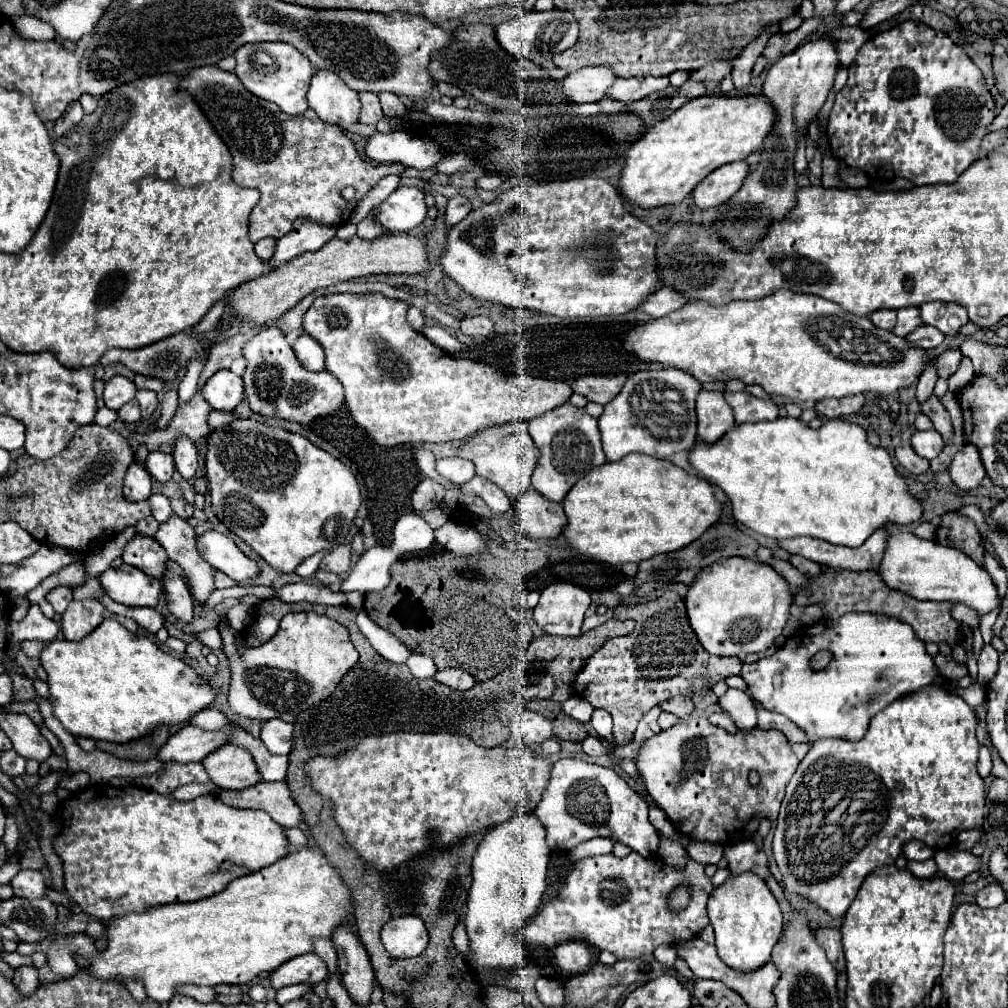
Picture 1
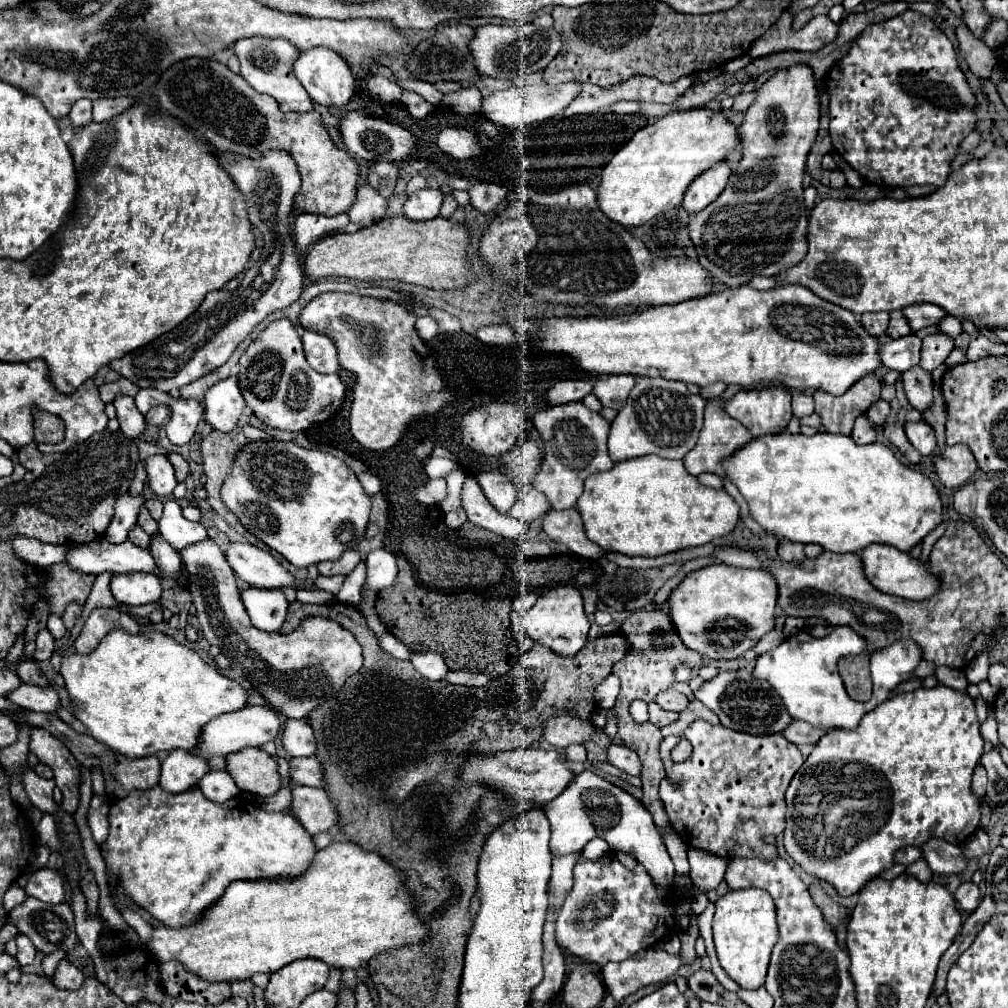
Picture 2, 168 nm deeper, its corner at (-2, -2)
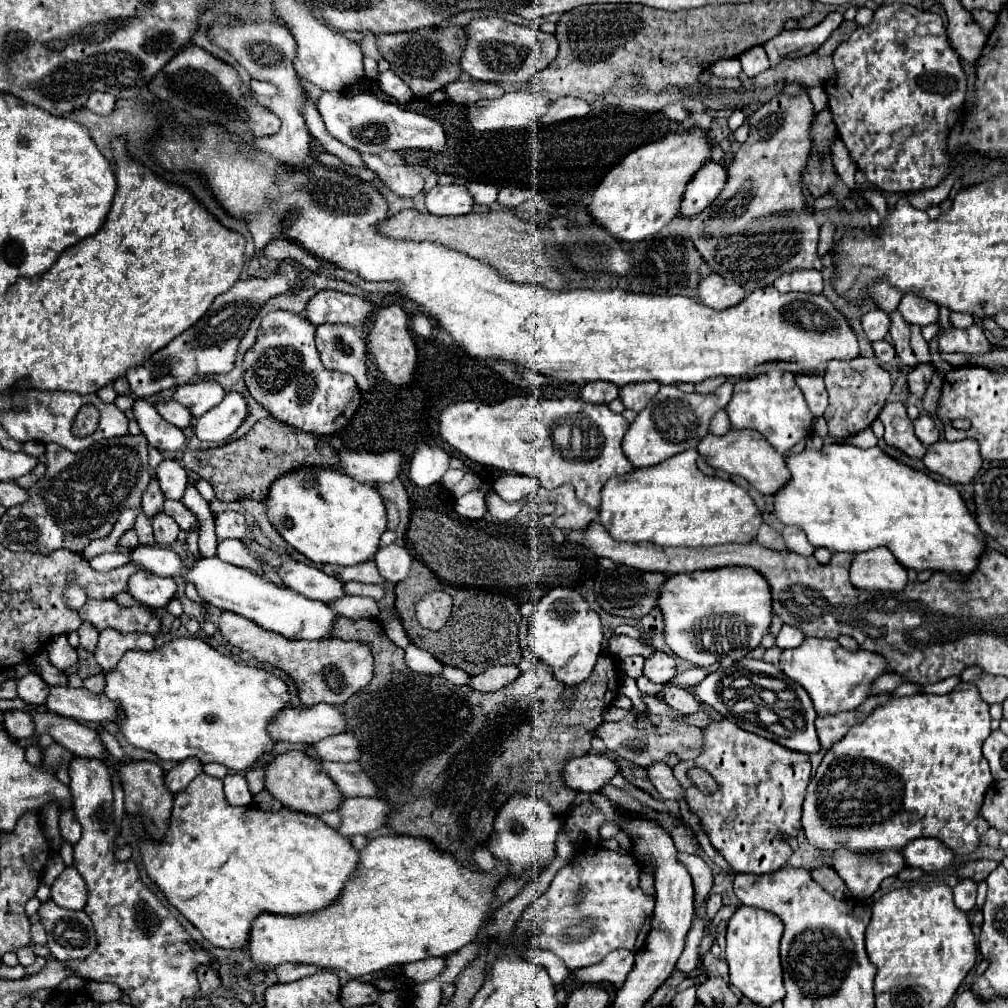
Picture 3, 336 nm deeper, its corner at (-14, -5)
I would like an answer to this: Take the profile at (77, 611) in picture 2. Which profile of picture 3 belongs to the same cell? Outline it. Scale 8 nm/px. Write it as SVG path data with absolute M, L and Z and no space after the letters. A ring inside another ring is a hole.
M84 622L80 628L78 628L78 634L80 634L80 646L86 650L86 652L94 652L94 648L96 648L96 644L98 644L98 630L92 626L92 624L88 624L88 622Z

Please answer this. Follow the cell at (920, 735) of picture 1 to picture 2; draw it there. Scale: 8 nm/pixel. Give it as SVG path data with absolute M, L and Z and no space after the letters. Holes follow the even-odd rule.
M934 687L934 689L916 689L912 693L898 693L878 705L872 713L868 713L860 725L854 731L842 731L832 729L828 731L814 747L810 757L804 761L804 765L798 769L796 777L790 781L790 787L786 791L786 829L784 829L784 849L794 859L796 865L800 865L808 875L814 875L820 881L830 883L840 897L852 897L856 895L866 881L878 877L886 869L894 865L894 853L902 847L916 845L922 847L930 837L942 837L944 841L950 841L954 845L962 845L970 839L970 835L978 829L980 821L980 805L978 797L972 791L972 773L978 765L982 753L984 753L984 739L978 731L980 721L976 717L974 701L966 693L958 693L950 687Z

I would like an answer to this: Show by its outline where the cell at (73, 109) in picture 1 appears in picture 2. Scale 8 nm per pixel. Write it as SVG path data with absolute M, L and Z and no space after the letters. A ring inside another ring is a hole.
M80 99L72 105L70 109L70 123L72 127L82 127L92 119L92 101L90 99Z

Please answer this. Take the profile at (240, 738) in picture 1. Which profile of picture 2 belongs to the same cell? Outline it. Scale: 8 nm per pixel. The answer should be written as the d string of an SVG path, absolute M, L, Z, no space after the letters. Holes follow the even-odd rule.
M300 757L300 759L290 759L290 773L288 779L294 785L310 785L310 787L322 787L324 777L322 777L322 767L316 757Z

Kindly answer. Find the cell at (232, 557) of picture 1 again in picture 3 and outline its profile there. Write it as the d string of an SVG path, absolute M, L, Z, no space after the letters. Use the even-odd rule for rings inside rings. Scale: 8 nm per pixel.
M290 560L284 566L280 566L278 572L286 587L294 588L296 592L300 592L312 600L332 602L332 600L346 596L344 582L338 580L336 576L324 574L320 568Z

